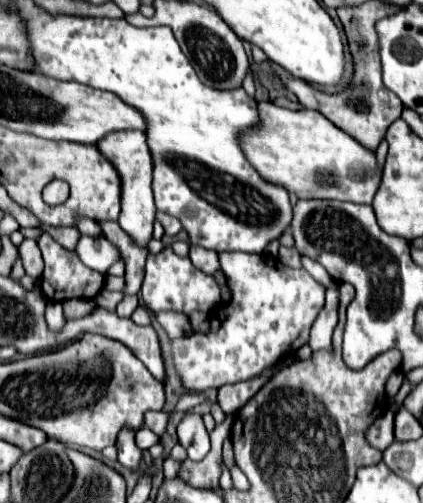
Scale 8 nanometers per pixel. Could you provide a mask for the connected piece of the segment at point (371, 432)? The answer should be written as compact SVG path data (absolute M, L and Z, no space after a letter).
M380 417L366 433L372 447L384 451L394 441L394 417Z

